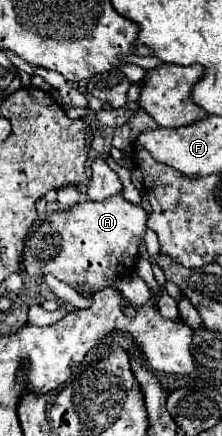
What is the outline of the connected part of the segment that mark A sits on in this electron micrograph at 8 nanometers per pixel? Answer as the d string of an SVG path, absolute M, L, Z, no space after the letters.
M109 197L105 201L83 201L71 207L69 211L59 211L47 215L45 221L41 221L37 227L29 231L29 237L25 239L25 251L23 251L23 267L29 275L55 275L59 281L75 287L83 285L83 291L87 295L93 295L105 287L111 287L115 279L121 275L135 275L137 267L137 255L139 255L139 243L145 237L147 231L147 219L149 213L135 203L125 201L123 197Z

